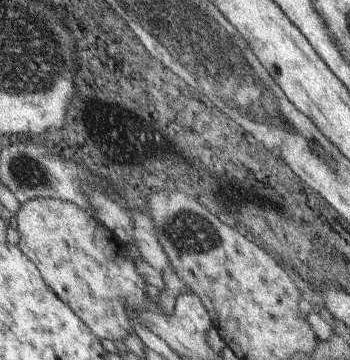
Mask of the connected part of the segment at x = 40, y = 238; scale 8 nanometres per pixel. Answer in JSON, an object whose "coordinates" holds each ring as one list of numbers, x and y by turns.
{"coordinates":[[36,198,24,202,17,219,21,234,20,247,38,265,40,275,48,287,51,287,64,303,71,306,72,311,92,328,92,333,98,338,108,341,124,340,132,329,124,305,126,301,131,305,140,305,147,292,144,279,136,272,135,259,124,257,126,249,117,235,102,225,91,211,58,198]]}

